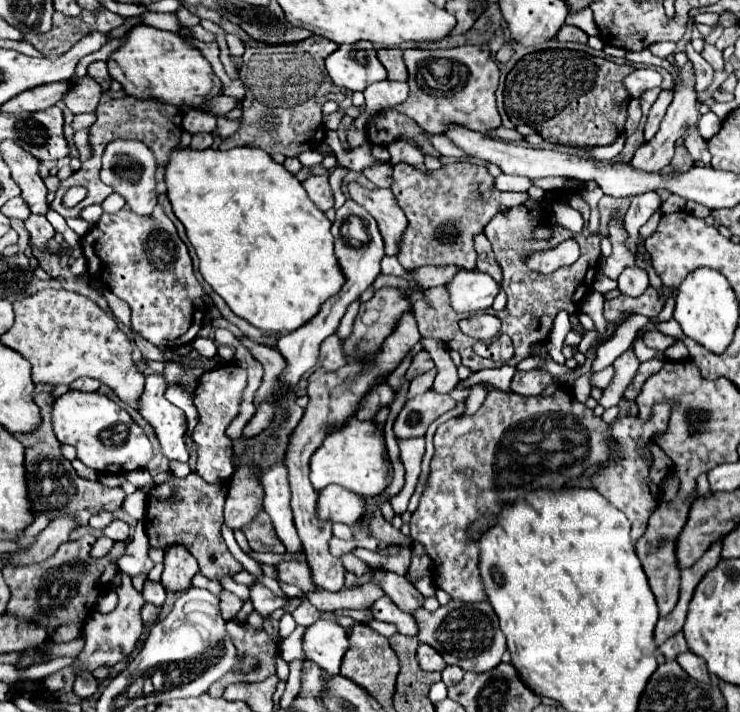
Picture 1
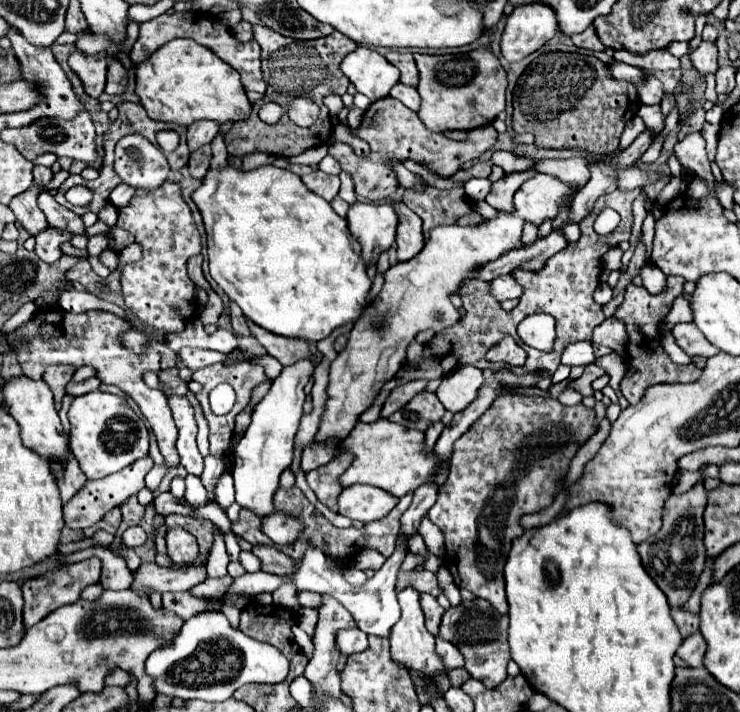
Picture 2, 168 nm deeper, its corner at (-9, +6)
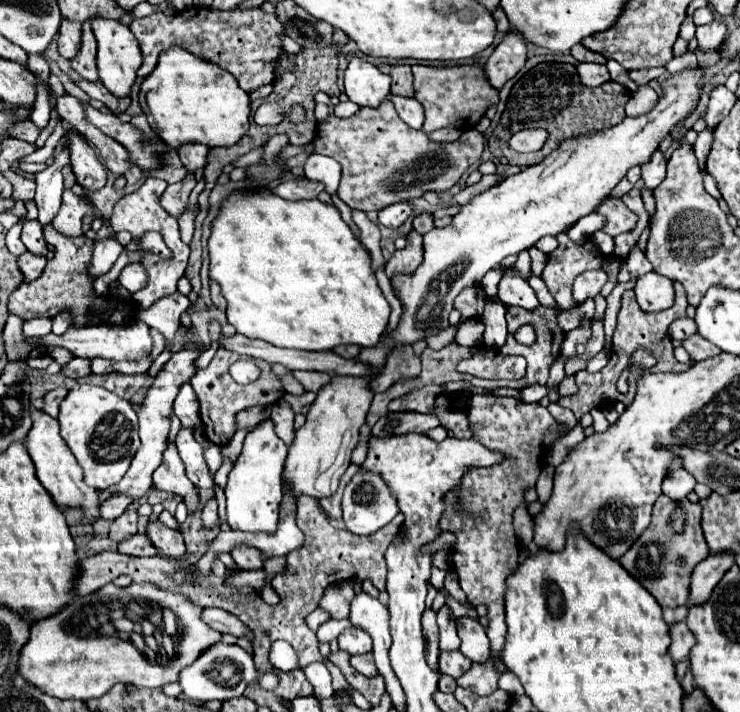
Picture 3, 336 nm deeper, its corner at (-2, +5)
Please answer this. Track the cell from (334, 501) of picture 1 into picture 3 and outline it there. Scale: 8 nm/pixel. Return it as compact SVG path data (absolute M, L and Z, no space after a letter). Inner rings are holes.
M358 469L358 473L346 485L342 497L342 511L344 511L344 523L348 531L352 531L354 535L372 535L384 525L388 525L400 513L398 501L396 497L392 497L388 485L384 485L384 479L378 473L368 473L364 469Z

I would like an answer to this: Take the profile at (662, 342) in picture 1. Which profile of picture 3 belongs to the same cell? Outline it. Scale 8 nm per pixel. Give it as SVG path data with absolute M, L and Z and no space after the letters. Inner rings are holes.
M690 335L688 339L684 339L684 343L682 343L684 347L686 347L686 351L690 353L690 357L694 359L694 361L702 361L702 359L710 359L710 357L716 357L716 355L720 355L722 351L716 347L716 345L712 345L710 341L706 341L702 335Z

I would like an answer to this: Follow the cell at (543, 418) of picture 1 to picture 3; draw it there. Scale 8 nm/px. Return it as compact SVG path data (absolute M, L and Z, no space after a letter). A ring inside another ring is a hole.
M474 395L470 403L470 423L474 429L474 439L478 439L490 451L506 453L506 459L492 467L470 469L458 491L448 493L446 511L442 515L440 527L456 535L454 545L454 569L460 579L460 587L466 593L470 605L486 605L490 609L488 639L496 669L500 673L506 667L500 661L506 623L504 623L504 589L508 575L518 567L518 549L520 543L512 529L512 513L518 505L524 503L524 491L536 485L540 475L540 463L544 457L542 437L550 429L560 429L550 411L540 403L520 403L512 397L494 397L494 395Z

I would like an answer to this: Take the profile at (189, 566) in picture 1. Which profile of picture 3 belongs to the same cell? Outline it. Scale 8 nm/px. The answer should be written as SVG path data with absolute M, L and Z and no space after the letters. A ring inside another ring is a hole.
M160 521L148 523L146 535L148 535L148 539L154 543L154 547L156 547L164 557L182 559L182 555L186 553L186 547L184 547L184 541L182 541L180 531L170 529L170 527L166 527L164 523L160 523Z

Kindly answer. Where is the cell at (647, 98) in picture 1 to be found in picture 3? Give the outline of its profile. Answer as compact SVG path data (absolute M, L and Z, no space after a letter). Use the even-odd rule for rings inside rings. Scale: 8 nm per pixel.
M652 67L652 69L636 69L636 71L630 71L630 79L636 83L636 85L646 85L650 83L652 79L658 79L660 75L664 75L666 69L664 67Z

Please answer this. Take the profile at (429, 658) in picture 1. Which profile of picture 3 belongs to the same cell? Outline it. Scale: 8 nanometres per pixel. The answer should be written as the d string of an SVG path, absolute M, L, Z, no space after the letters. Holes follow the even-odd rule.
M450 651L450 653L440 653L440 673L442 675L450 675L454 679L458 679L460 675L464 675L470 669L472 661L468 657L464 657L460 651Z

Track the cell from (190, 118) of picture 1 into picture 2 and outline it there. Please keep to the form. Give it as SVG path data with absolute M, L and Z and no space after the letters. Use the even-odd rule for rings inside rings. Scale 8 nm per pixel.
M199 120L189 126L187 138L189 138L189 150L197 150L203 144L209 144L215 134L219 132L221 124L215 124L215 120Z

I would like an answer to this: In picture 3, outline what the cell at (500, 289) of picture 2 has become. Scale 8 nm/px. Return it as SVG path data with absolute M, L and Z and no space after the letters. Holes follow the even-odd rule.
M504 277L504 281L500 281L500 287L498 287L498 299L504 305L510 305L510 307L516 305L528 311L540 305L536 293L522 277Z

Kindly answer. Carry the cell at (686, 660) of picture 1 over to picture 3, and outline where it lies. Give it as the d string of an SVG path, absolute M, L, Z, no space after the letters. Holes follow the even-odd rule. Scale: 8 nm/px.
M684 621L670 625L670 637L672 637L672 645L670 645L670 655L674 661L682 661L690 655L690 649L694 647L694 635L688 629L688 625Z

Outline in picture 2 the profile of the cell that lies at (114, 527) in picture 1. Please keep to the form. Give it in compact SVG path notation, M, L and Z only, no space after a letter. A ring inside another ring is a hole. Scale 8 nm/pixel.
M129 526L123 534L121 534L123 542L129 546L129 548L135 548L135 546L141 546L145 540L147 540L147 534L141 526Z

